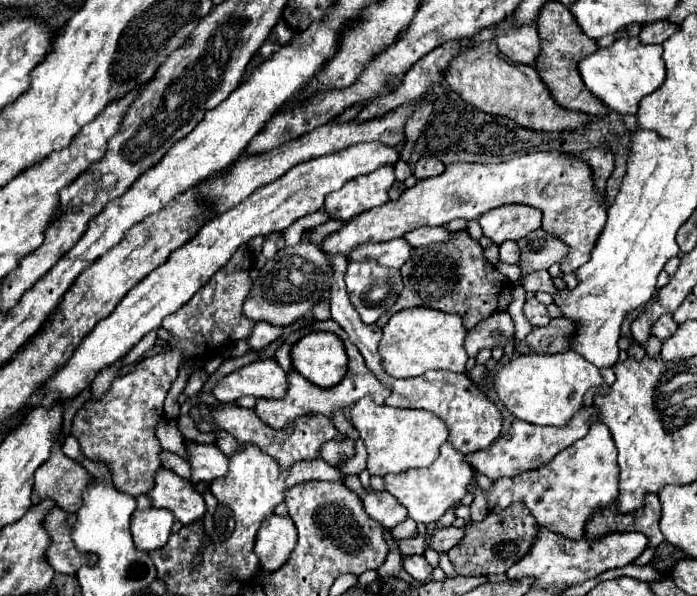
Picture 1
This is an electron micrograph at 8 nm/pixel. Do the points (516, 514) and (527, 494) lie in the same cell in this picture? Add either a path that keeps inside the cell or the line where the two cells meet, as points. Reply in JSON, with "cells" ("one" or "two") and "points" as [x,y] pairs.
{"cells":"two","points":[[489,513],[501,512],[513,503],[519,502],[527,507],[530,514],[534,516],[536,522],[541,527]]}

